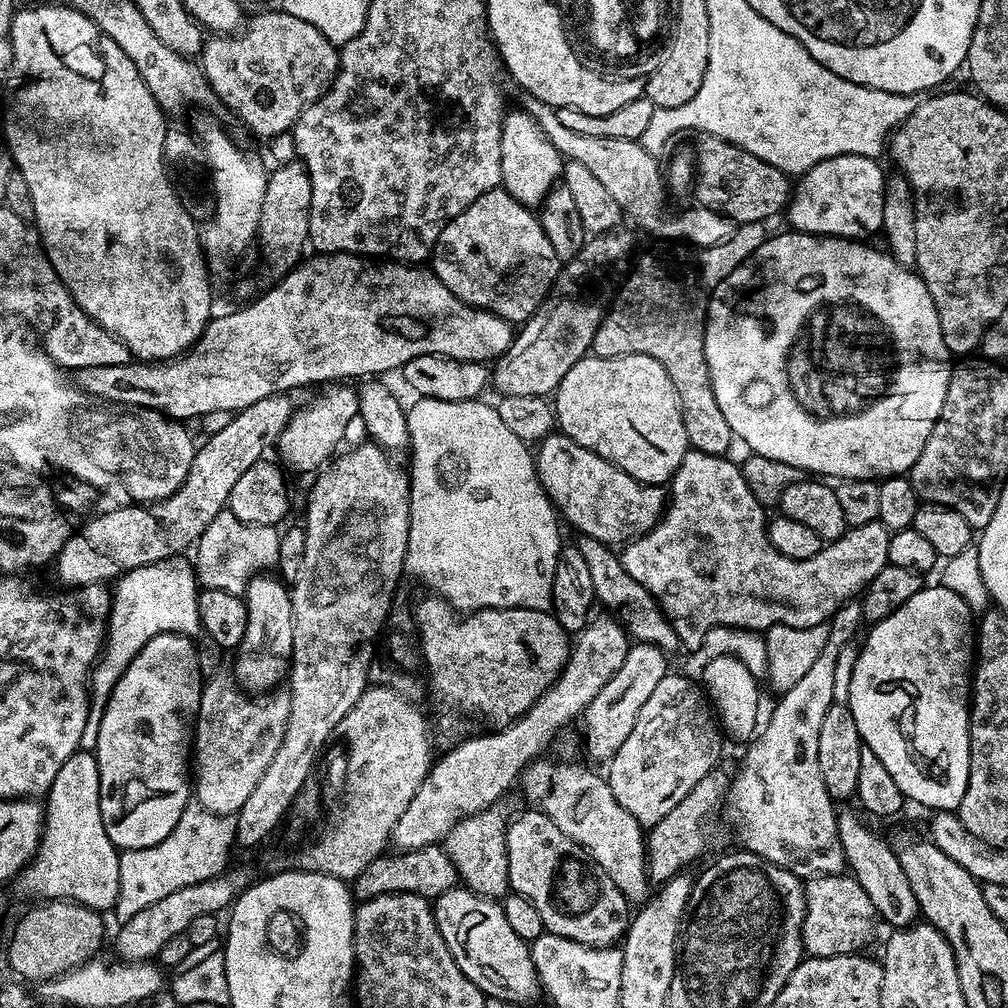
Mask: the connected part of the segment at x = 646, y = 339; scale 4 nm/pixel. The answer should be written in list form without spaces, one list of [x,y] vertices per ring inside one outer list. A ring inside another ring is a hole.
[[[761,222],[737,224],[734,234],[726,238],[726,242],[718,242],[718,246],[706,246],[699,250],[676,252],[672,260],[664,256],[655,264],[650,257],[644,256],[636,273],[624,284],[624,289],[615,293],[614,299],[608,305],[602,322],[598,326],[598,334],[594,334],[594,342],[590,349],[591,355],[602,358],[627,356],[629,352],[642,354],[654,358],[670,374],[670,382],[674,382],[676,397],[680,403],[682,426],[686,426],[686,438],[695,451],[714,454],[715,456],[728,456],[728,447],[734,443],[730,430],[730,422],[726,422],[726,414],[718,407],[718,398],[714,398],[714,386],[710,382],[710,370],[706,362],[704,349],[704,317],[708,311],[708,301],[712,291],[727,280],[729,274],[738,270],[768,239],[770,232]]]

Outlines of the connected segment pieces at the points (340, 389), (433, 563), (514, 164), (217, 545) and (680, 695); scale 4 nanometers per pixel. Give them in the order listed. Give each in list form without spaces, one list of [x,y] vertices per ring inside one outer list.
[[[328,386],[321,392],[324,393],[305,408],[304,405],[297,407],[278,441],[281,454],[300,472],[315,473],[333,459],[334,453],[341,447],[339,444],[349,435],[350,418],[360,411],[359,395],[353,389],[351,392],[348,386]]]
[[[422,396],[413,399],[408,414],[408,448],[412,452],[412,468],[410,467],[410,483],[408,501],[410,502],[410,530],[408,531],[408,549],[404,559],[407,575],[421,580],[429,593],[441,596],[457,612],[467,614],[477,612],[479,608],[543,608],[551,609],[552,587],[554,586],[554,566],[558,562],[558,554],[562,547],[560,528],[556,525],[558,512],[548,493],[540,485],[536,473],[536,461],[531,447],[514,434],[514,430],[502,423],[498,418],[498,410],[491,404],[483,404],[483,399],[463,400],[462,402],[442,402],[438,398]]]
[[[509,111],[502,122],[502,138],[500,139],[502,150],[502,174],[500,183],[504,191],[509,192],[515,200],[529,206],[543,204],[549,192],[557,187],[561,179],[564,165],[563,156],[542,134],[542,126],[526,111]]]
[[[225,508],[216,514],[195,545],[194,571],[197,581],[203,589],[218,589],[243,595],[254,576],[261,575],[271,569],[268,567],[280,562],[281,543],[282,536],[275,525],[244,523],[236,518],[233,511]]]
[[[664,676],[654,694],[646,698],[646,706],[638,710],[638,722],[634,722],[634,730],[630,730],[626,742],[622,742],[607,761],[606,779],[614,798],[618,798],[618,806],[630,810],[641,826],[651,826],[666,818],[666,814],[670,814],[670,810],[674,810],[674,806],[678,806],[678,802],[682,802],[682,798],[686,798],[686,794],[690,794],[690,790],[694,790],[694,786],[698,786],[698,782],[721,763],[722,731],[705,689],[697,681],[696,684],[688,676]]]

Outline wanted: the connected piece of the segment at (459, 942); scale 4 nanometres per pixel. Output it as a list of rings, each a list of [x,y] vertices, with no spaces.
[[[457,886],[435,897],[434,911],[438,930],[454,962],[458,962],[458,970],[462,970],[462,974],[466,974],[466,978],[470,978],[470,982],[474,982],[474,986],[478,986],[478,990],[484,993],[485,997],[514,1002],[518,1006],[524,1006],[531,1000],[541,999],[542,989],[534,970],[529,941],[518,938],[518,934],[514,934],[510,922],[506,922],[503,903],[486,896],[479,896],[478,893],[470,892],[463,886]]]

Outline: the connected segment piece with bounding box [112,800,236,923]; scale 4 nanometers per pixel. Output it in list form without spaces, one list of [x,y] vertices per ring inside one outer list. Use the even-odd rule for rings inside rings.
[[[190,800],[174,830],[154,847],[125,849],[119,862],[119,897],[112,909],[119,923],[129,921],[146,907],[152,906],[184,886],[221,875],[236,839],[236,821],[232,816],[206,811],[197,800]]]

